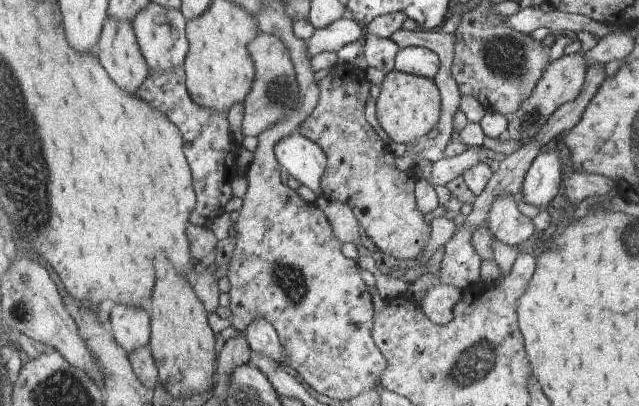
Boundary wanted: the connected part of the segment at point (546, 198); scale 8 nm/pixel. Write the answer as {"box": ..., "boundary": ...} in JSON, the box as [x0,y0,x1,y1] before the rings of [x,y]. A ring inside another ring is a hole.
{"box":[522,148,564,208],"boundary":[[[546,148],[527,172],[522,189],[523,201],[533,207],[549,208],[561,191],[561,182],[564,182],[561,155],[553,148]]]}

